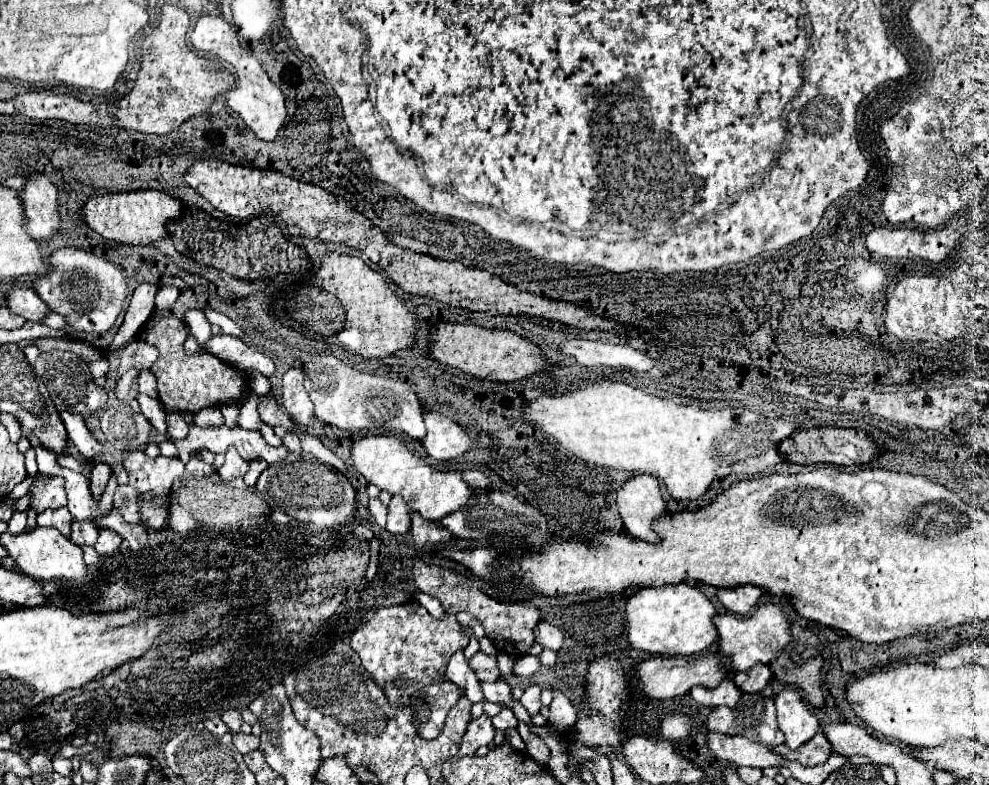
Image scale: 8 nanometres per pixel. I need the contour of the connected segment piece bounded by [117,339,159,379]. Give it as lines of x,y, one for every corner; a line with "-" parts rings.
133,339
121,353
121,361
119,361
119,369
117,369
117,379
127,371
127,369
149,369
155,361
157,361
157,349
151,347
145,341
137,341

